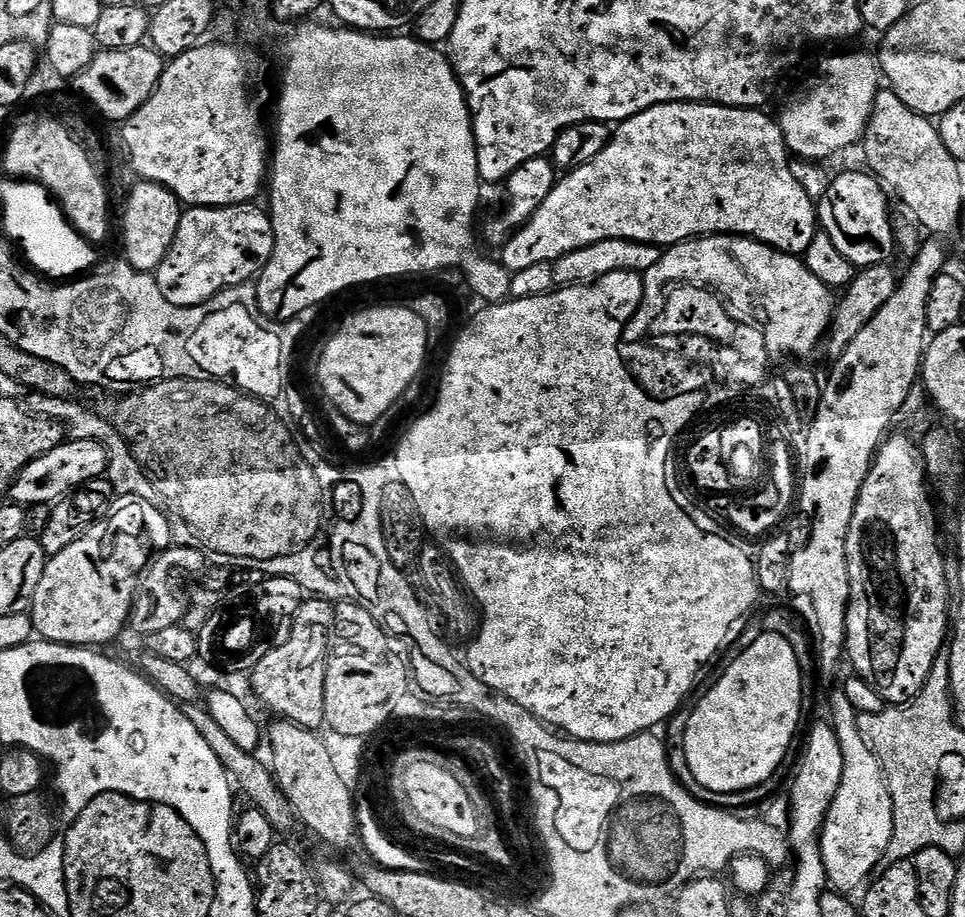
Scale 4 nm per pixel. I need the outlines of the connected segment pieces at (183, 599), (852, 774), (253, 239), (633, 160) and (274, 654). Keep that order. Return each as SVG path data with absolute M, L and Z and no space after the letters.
M173 546L161 551L147 569L141 590L137 593L132 606L132 613L129 616L131 631L134 630L145 638L154 632L181 625L187 611L188 598L186 592L184 596L181 582L176 577L170 576L170 568L177 568L182 574L198 574L205 566L208 566L207 555L196 548Z
M842 688L830 696L829 721L842 749L842 782L821 832L820 849L829 885L841 894L852 894L875 873L893 836L893 800L880 760L857 726L856 713Z
M255 203L225 208L193 208L181 211L178 234L166 258L154 273L158 290L174 306L189 308L212 300L222 290L255 281L270 262L276 245L272 217Z
M681 102L679 104L659 104L632 116L623 121L620 128L611 133L608 144L586 166L576 168L567 173L563 178L557 179L554 190L538 206L538 210L530 217L527 224L517 228L509 235L508 241L503 248L499 249L498 259L507 272L519 274L536 268L539 264L547 265L549 262L562 258L562 254L570 254L570 250L578 250L582 246L590 246L594 242L602 242L606 238L622 238L634 242L646 242L657 246L671 246L680 244L683 240L694 240L697 236L719 236L727 234L730 236L747 236L750 240L757 240L777 248L779 252L789 252L791 256L803 257L805 250L814 242L818 231L817 205L814 200L807 196L806 190L798 184L793 174L790 174L790 153L788 143L784 141L784 135L779 123L767 116L767 111L754 108L727 108L724 104L713 104L711 102Z
M308 598L290 620L292 633L285 644L277 643L251 669L252 688L256 696L281 720L288 720L299 727L320 730L326 721L326 666L332 630L336 623L333 601L323 598Z

